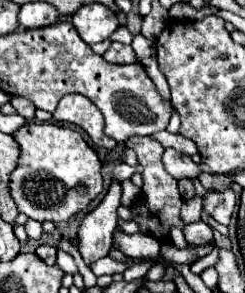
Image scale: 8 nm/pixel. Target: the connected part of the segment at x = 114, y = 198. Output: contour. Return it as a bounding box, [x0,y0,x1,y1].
[79,181,121,265]

